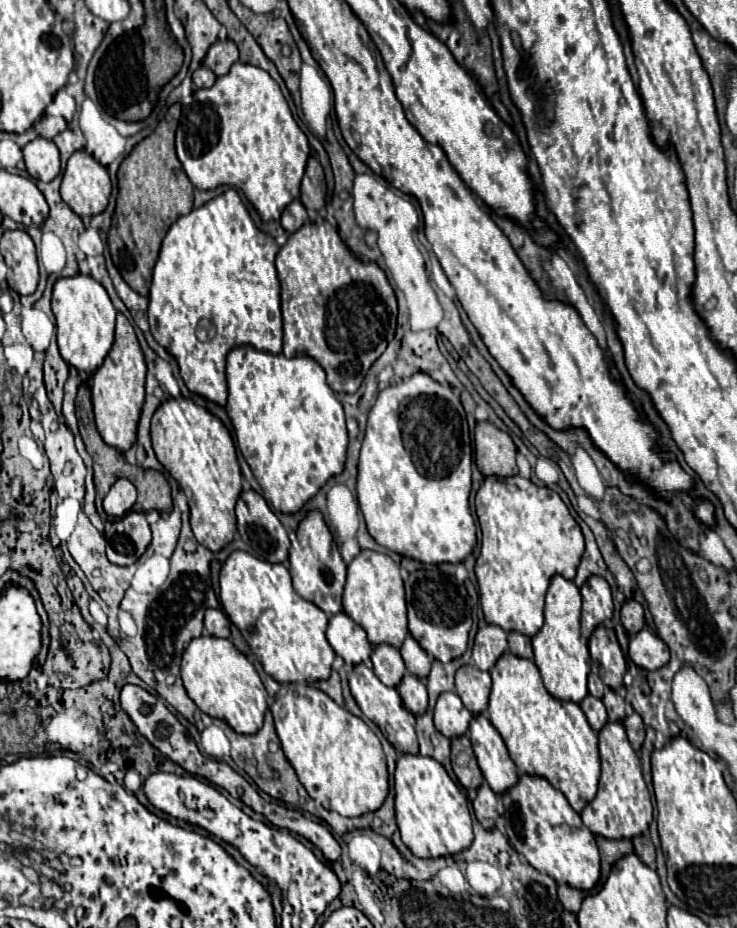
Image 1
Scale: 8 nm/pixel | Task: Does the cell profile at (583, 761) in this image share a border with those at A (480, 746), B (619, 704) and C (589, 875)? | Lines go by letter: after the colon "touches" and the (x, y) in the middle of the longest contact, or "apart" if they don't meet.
A: touches (503, 742)
B: apart
C: touches (555, 788)

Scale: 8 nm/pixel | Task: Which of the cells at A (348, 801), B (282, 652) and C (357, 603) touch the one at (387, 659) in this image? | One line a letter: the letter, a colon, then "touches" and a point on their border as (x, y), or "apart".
A: apart
B: apart
C: touches (388, 644)

